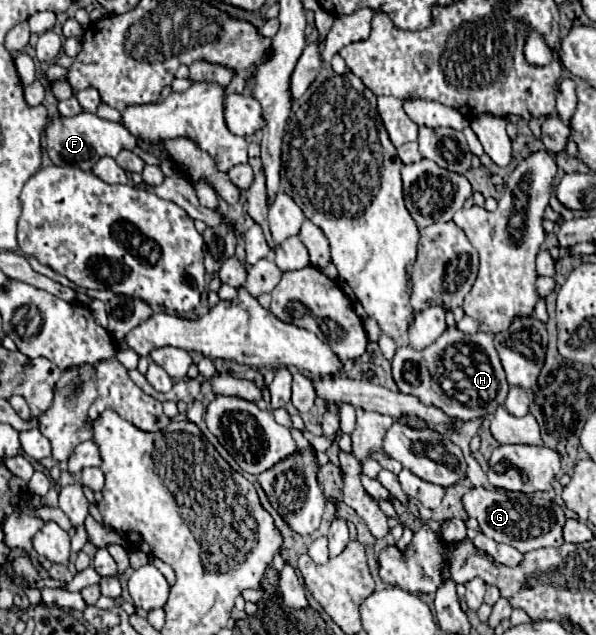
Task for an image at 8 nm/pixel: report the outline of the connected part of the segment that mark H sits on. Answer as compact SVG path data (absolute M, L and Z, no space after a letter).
M457 329L445 331L435 343L423 351L399 347L393 361L393 379L401 393L415 395L423 403L443 407L443 411L461 421L491 415L505 403L509 385L495 351L493 339L483 333L463 335Z

